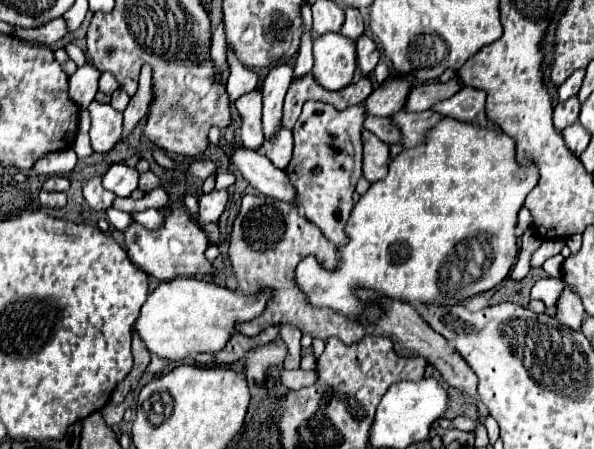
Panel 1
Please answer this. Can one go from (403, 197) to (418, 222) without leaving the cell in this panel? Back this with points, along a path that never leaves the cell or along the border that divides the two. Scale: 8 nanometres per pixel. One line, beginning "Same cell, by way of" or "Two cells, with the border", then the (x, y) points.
Same cell, by way of (406, 205)

